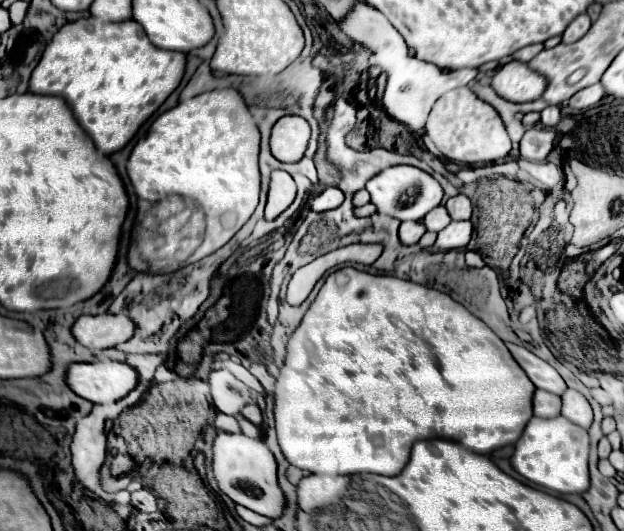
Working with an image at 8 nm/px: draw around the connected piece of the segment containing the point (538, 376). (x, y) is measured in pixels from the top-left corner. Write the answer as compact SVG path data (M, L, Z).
M506 343L506 347L512 353L512 357L516 359L516 363L524 369L524 373L528 375L528 379L534 383L534 387L550 391L554 395L562 395L566 391L564 379L546 361L538 359L526 347L520 347L520 345L514 345L514 343Z

